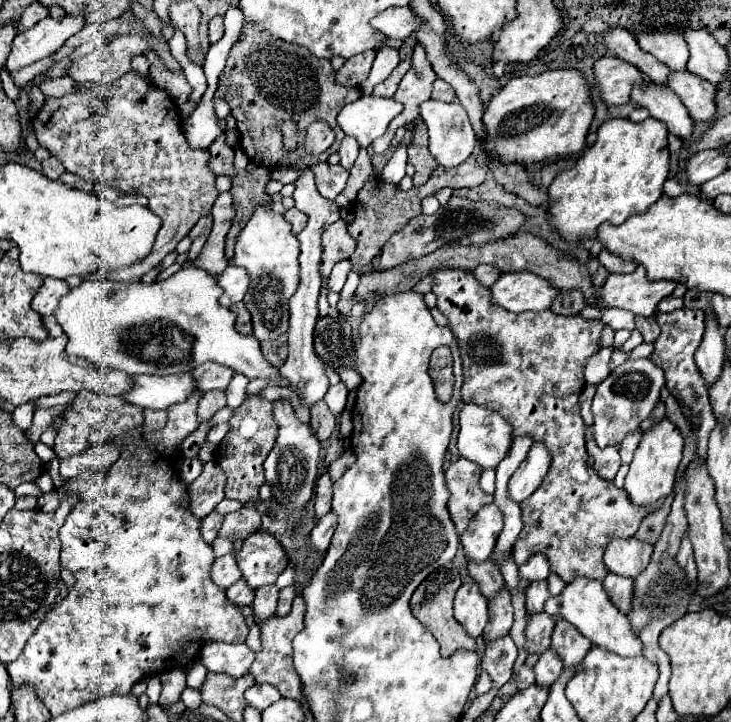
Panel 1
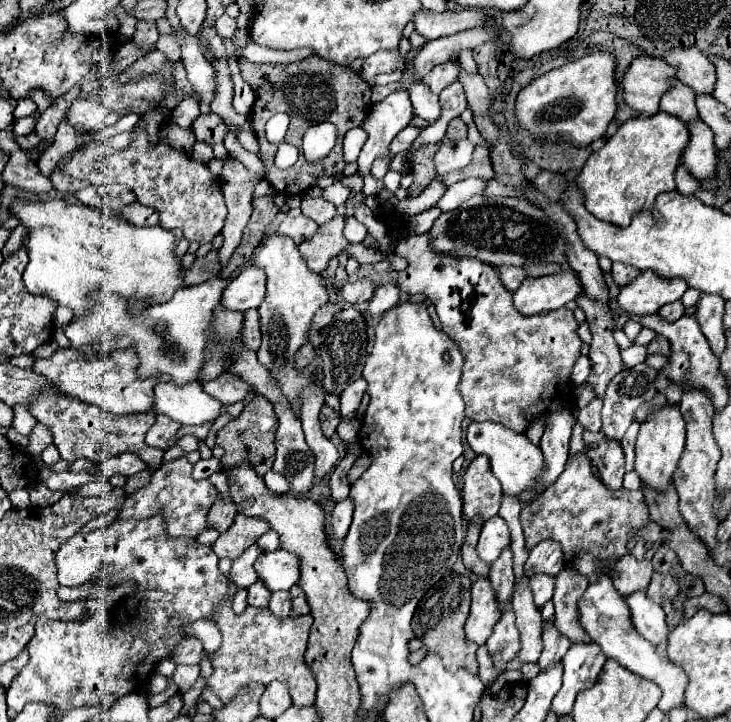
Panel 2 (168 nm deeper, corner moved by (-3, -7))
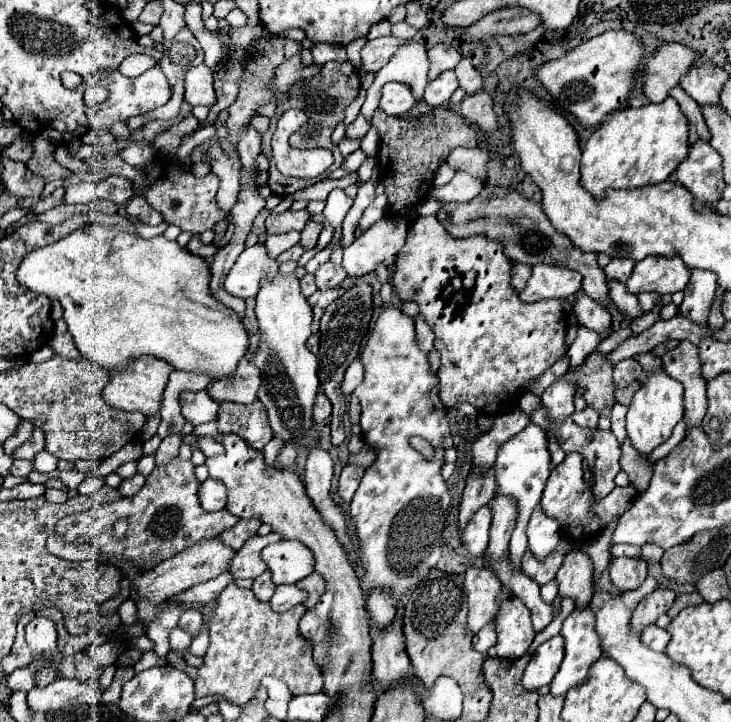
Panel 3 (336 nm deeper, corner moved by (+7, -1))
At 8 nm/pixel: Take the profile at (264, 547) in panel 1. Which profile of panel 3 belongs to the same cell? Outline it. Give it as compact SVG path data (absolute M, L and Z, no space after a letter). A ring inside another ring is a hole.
M280 540L276 544L270 544L260 552L260 556L266 562L268 570L272 572L272 582L274 584L296 584L300 578L314 572L312 552L304 544L300 544L296 540Z

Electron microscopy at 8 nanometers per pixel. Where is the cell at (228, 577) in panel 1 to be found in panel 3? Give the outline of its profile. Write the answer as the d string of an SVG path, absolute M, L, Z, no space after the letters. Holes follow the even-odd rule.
M270 532L268 536L252 536L246 540L246 544L236 552L236 556L230 562L228 572L232 574L232 578L256 578L260 576L266 566L260 558L260 550L272 542L278 542L280 536Z

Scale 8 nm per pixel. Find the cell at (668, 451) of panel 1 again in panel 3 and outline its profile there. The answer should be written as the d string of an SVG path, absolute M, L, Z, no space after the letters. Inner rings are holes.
M664 370L642 376L642 386L634 394L632 404L628 406L628 414L626 414L628 438L642 456L648 456L656 446L664 444L672 436L674 426L682 420L682 414L684 414L682 392L684 392L684 388L680 386L680 382L668 378L668 374L664 374Z

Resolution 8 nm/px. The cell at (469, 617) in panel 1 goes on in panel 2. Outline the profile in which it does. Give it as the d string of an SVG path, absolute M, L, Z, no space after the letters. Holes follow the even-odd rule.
M478 578L472 584L472 608L466 620L466 638L476 644L484 644L492 632L494 622L498 622L500 616L502 612L498 608L490 580Z

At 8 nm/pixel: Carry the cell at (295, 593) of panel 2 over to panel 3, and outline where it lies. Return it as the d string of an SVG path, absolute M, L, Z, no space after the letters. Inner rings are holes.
M312 572L310 576L306 576L306 578L302 578L300 582L296 582L296 586L298 586L300 590L308 592L308 598L304 600L304 606L306 606L306 608L316 606L320 594L324 592L324 580L322 580L320 574L316 574L316 572Z

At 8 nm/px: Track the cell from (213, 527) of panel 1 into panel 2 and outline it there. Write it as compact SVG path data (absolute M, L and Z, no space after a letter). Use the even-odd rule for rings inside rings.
M218 496L216 502L212 504L210 512L208 512L208 520L210 520L210 524L214 526L214 530L226 532L226 530L232 526L236 514L238 514L238 512L236 512L236 504L234 504L230 498Z

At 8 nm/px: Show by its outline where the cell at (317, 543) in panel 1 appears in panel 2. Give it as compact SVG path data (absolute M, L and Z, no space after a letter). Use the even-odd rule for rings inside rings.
M350 498L336 504L336 508L332 512L332 528L334 528L336 538L346 536L346 532L350 528L350 522L352 522L352 512L354 512L354 502Z

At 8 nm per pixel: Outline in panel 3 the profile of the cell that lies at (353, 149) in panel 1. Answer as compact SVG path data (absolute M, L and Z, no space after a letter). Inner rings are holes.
M358 114L358 118L350 126L346 126L346 138L362 138L366 132L368 132L368 122L362 114Z

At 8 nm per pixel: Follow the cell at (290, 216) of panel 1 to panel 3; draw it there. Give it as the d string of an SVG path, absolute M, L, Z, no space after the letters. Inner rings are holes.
M286 210L282 214L270 214L266 218L266 232L268 234L284 234L284 232L292 232L292 230L300 232L308 218L310 218L310 214L306 210L300 210L300 212Z

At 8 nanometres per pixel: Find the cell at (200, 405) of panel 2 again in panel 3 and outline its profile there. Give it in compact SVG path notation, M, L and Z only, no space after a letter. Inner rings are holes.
M206 390L200 392L182 392L180 394L180 408L182 408L182 416L196 424L204 424L216 418L218 414L218 404L208 396Z

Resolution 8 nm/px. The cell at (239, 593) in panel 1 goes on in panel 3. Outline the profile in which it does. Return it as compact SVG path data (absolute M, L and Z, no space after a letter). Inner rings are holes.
M268 570L266 572L262 572L258 578L254 578L254 584L252 584L252 592L254 592L254 596L258 598L258 600L264 600L264 602L268 602L270 600L270 594L274 592L274 582L272 582L272 578L270 578L270 574L268 574Z

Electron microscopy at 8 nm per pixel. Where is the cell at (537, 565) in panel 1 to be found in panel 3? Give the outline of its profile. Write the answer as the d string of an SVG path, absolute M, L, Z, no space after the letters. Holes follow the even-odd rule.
M540 506L532 512L526 534L528 534L528 548L538 560L544 560L546 556L550 556L560 544L558 522L540 514Z

